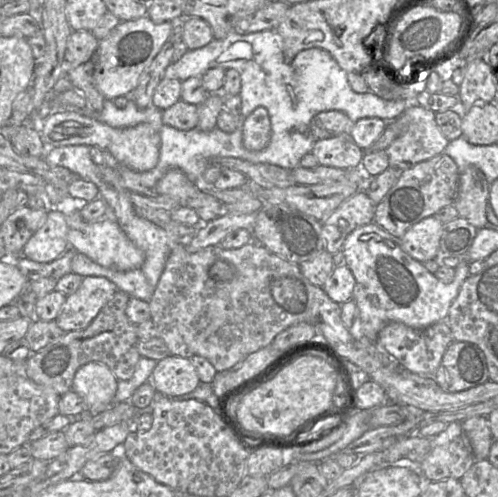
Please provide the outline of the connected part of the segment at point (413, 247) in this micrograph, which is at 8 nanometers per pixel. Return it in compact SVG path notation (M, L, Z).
M435 216L412 225L400 238L401 248L413 259L425 263L440 252L442 222Z

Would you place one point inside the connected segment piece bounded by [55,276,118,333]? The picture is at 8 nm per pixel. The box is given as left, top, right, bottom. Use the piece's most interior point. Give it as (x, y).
(80, 308)

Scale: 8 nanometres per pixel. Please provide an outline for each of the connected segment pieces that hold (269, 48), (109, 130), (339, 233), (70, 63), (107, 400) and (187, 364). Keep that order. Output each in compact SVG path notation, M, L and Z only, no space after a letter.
M264 30L260 32L239 35L234 31L223 39L213 39L202 48L188 50L180 60L171 63L165 70L164 77L167 79L178 79L184 81L191 77L201 77L211 68L235 69L240 74L242 101L241 115L243 120L256 108L267 109L272 135L268 145L261 151L247 150L242 141L242 130L238 127L232 135L228 144L222 145L220 153L223 157L234 157L250 161L252 163L267 163L277 165L292 171L300 166L304 155L311 153L316 138L311 131L311 119L320 112L339 110L344 112L352 123L362 118L377 117L384 121L392 121L403 114L411 103L410 100L385 100L372 92L356 93L347 81L347 72L344 71L336 60L325 50L320 48L309 48L300 51L291 62L286 62L282 48L282 38L276 30Z
M76 111L52 112L40 122L40 136L46 147L69 145L99 147L101 150L109 151L122 165L140 172L148 171L157 165L161 146L159 131L149 123L114 128Z
M358 191L327 218L322 220L324 250L332 255L342 251L346 237L356 228L374 222L376 205L372 202L365 191Z
M72 31L67 41L63 62L63 75L69 69L92 60L100 41L89 31Z
M90 362L80 367L73 379L72 390L85 402L91 417L114 403L118 380L109 367L101 362Z
M173 355L157 362L150 380L158 393L169 398L191 393L201 383L190 358Z

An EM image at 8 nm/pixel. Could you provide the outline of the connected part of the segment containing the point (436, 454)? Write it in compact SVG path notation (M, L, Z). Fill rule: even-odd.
M451 422L444 431L431 439L431 450L420 462L420 468L429 481L448 478L460 480L474 461L462 423Z

